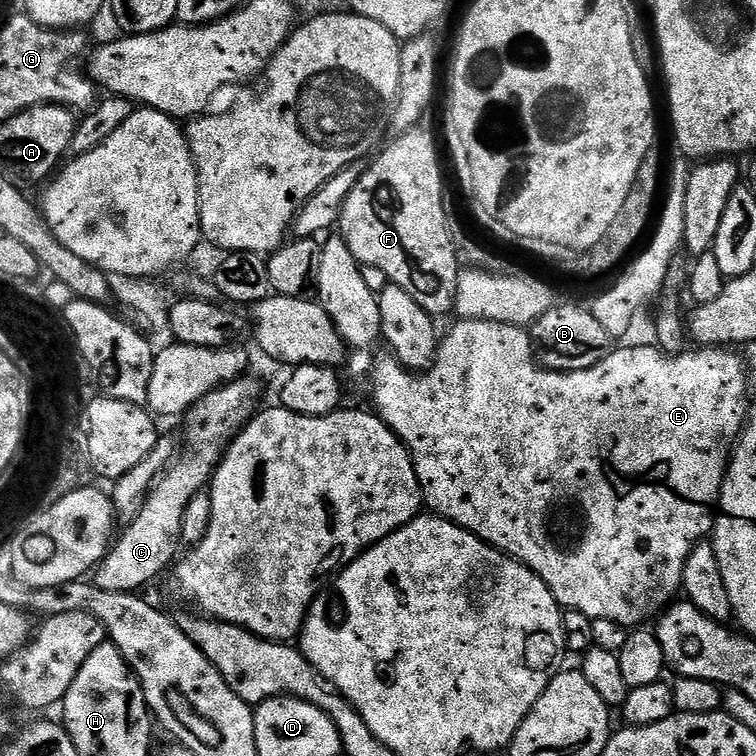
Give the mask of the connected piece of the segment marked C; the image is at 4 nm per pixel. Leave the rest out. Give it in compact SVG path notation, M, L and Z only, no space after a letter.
M245 374L229 384L220 385L188 409L182 451L156 477L142 510L127 521L128 529L115 537L104 559L94 569L94 583L102 590L135 593L143 584L162 575L168 563L170 568L177 559L176 547L182 544L182 514L186 514L190 498L209 487L216 465L224 459L230 441L249 419L248 407L260 396L259 382L251 380L250 376Z

